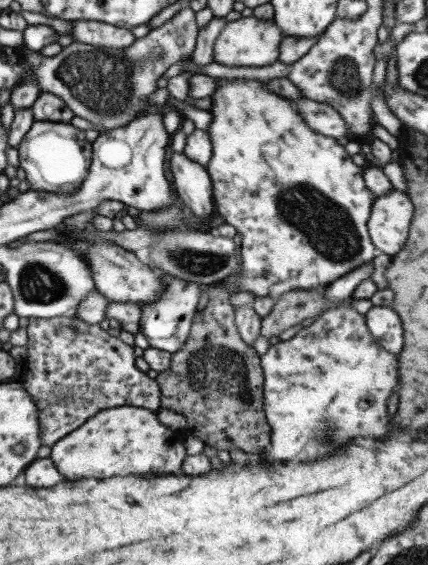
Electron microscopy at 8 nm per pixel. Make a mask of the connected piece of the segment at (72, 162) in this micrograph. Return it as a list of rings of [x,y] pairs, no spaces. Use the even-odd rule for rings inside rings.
[[[35,121],[17,146],[20,165],[26,173],[28,187],[34,191],[48,191],[58,195],[71,194],[80,189],[92,161],[93,143],[87,141],[84,130],[71,123]]]

